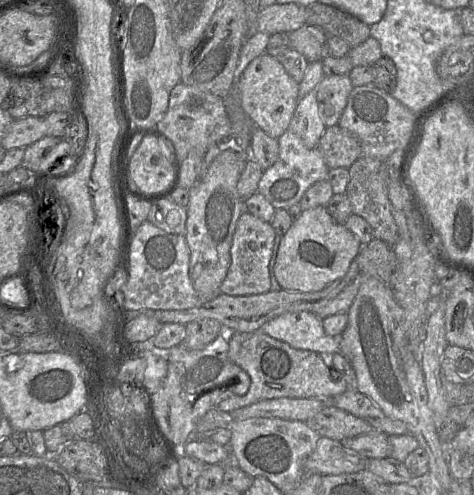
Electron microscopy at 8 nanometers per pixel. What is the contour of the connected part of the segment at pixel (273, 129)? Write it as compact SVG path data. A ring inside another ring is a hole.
M263 53L245 68L238 81L239 103L252 123L278 139L288 128L298 103L299 84L274 57Z

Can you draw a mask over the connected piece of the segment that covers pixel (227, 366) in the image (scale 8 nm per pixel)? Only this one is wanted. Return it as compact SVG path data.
M223 331L201 350L188 350L181 345L170 349L167 375L151 399L161 430L178 447L192 438L198 421L209 410L234 394L246 394L250 387L249 375L228 357L229 342L229 333Z

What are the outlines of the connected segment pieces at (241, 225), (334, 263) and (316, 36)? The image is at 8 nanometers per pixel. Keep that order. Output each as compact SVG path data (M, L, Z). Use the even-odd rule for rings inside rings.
M244 210L240 215L230 249L231 262L224 281L221 294L231 296L249 296L270 291L271 280L269 262L272 256L276 233L270 223L265 222Z
M326 207L304 210L282 236L274 265L274 274L282 290L317 292L330 283L343 279L362 244L345 226L335 223Z
M304 24L299 29L290 33L289 46L302 54L308 62L321 61L327 55L328 35L319 27Z

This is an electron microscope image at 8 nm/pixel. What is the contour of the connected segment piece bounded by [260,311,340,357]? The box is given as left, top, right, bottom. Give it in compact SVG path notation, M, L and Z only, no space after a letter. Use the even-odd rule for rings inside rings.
M308 311L285 313L266 322L260 329L295 349L316 352L326 357L340 353L340 336L327 335L322 320Z

